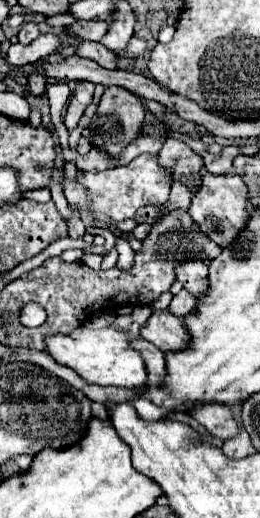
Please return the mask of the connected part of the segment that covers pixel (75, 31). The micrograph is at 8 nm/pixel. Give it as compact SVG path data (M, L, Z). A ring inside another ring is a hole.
M76 20L74 24L70 24L66 28L66 34L78 40L100 40L106 30L108 30L110 22L94 22L94 20Z

